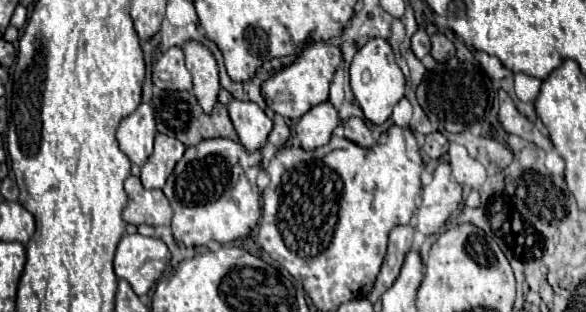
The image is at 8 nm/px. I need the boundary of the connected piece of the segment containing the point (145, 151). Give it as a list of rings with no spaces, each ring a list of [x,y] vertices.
[[[139,104],[139,108],[121,120],[117,128],[119,150],[127,154],[127,158],[143,166],[153,152],[153,138],[157,134],[153,108],[149,104]]]

